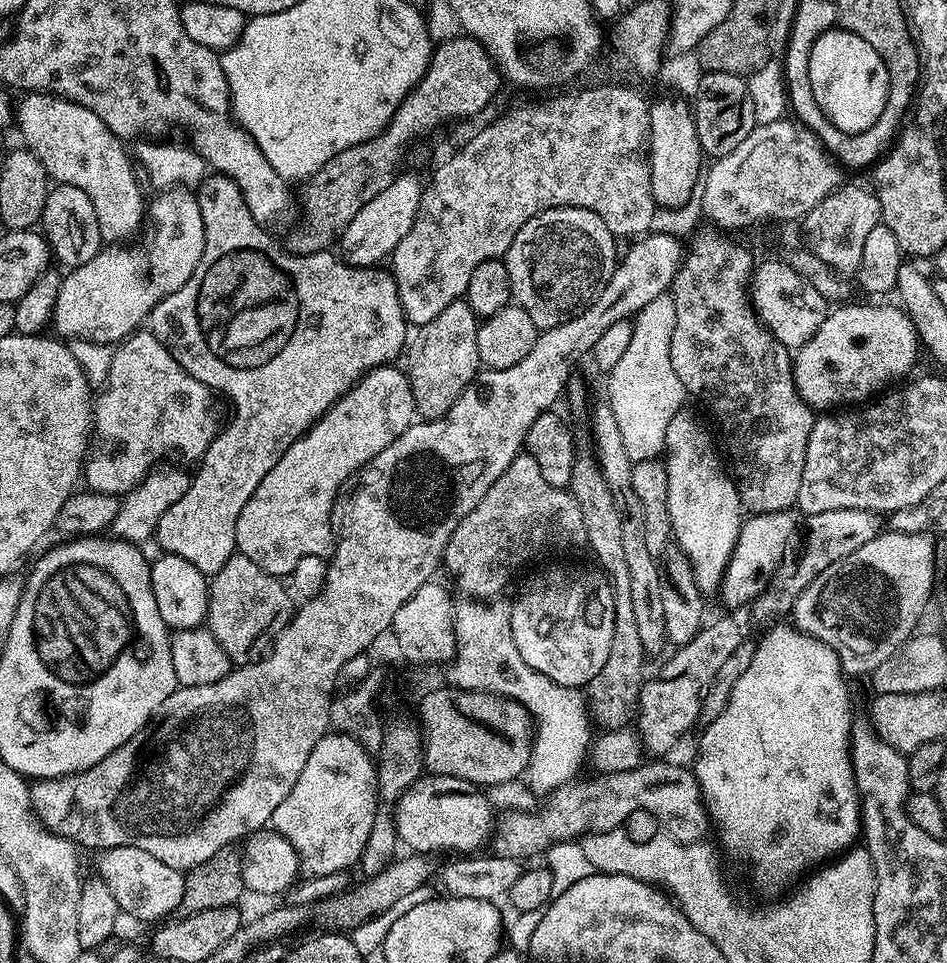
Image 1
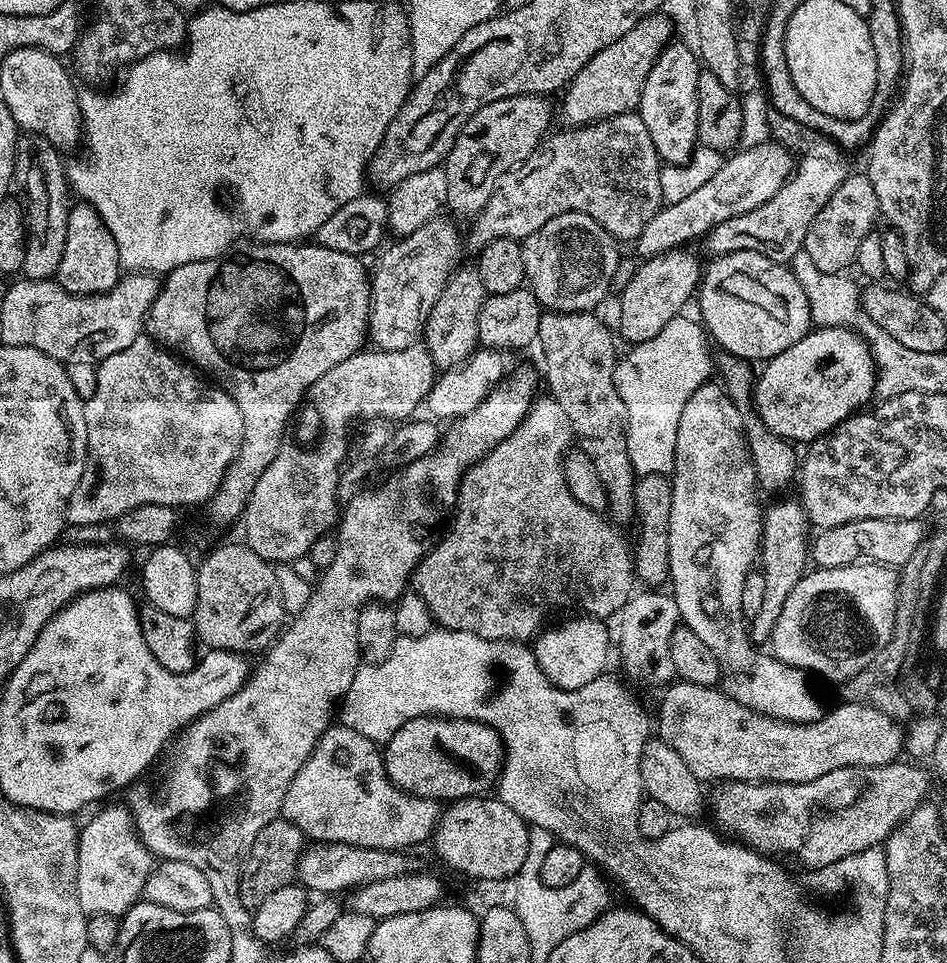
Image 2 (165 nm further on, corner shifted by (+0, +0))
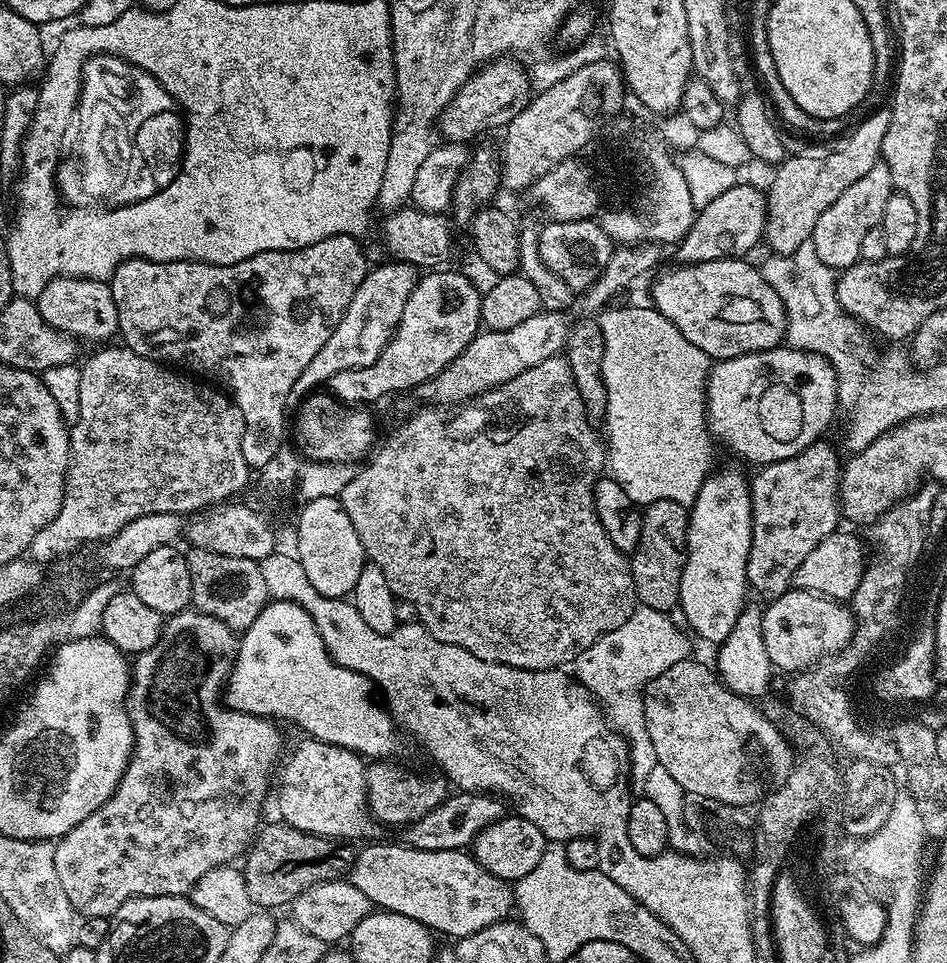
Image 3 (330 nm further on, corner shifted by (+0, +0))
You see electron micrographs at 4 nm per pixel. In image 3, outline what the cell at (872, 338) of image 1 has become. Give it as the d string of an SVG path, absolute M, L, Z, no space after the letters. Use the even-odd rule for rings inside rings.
M777 346L765 352L751 352L745 356L739 356L733 360L721 360L711 365L708 374L708 391L706 393L706 424L711 435L720 440L725 440L734 451L740 456L745 456L750 463L755 466L773 464L779 460L785 460L791 456L796 456L802 450L806 450L811 444L817 443L820 436L828 428L828 423L832 420L832 415L838 412L838 397L836 395L836 372L828 365L827 360L817 352L804 352L801 348L791 346Z

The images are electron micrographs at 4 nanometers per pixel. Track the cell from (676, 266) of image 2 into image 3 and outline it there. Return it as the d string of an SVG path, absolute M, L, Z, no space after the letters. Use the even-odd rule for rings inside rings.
M737 182L732 189L719 195L714 202L699 209L692 229L675 245L674 252L681 265L701 264L726 260L732 257L744 258L756 243L766 236L768 222L768 202L763 191L751 188L748 184Z

